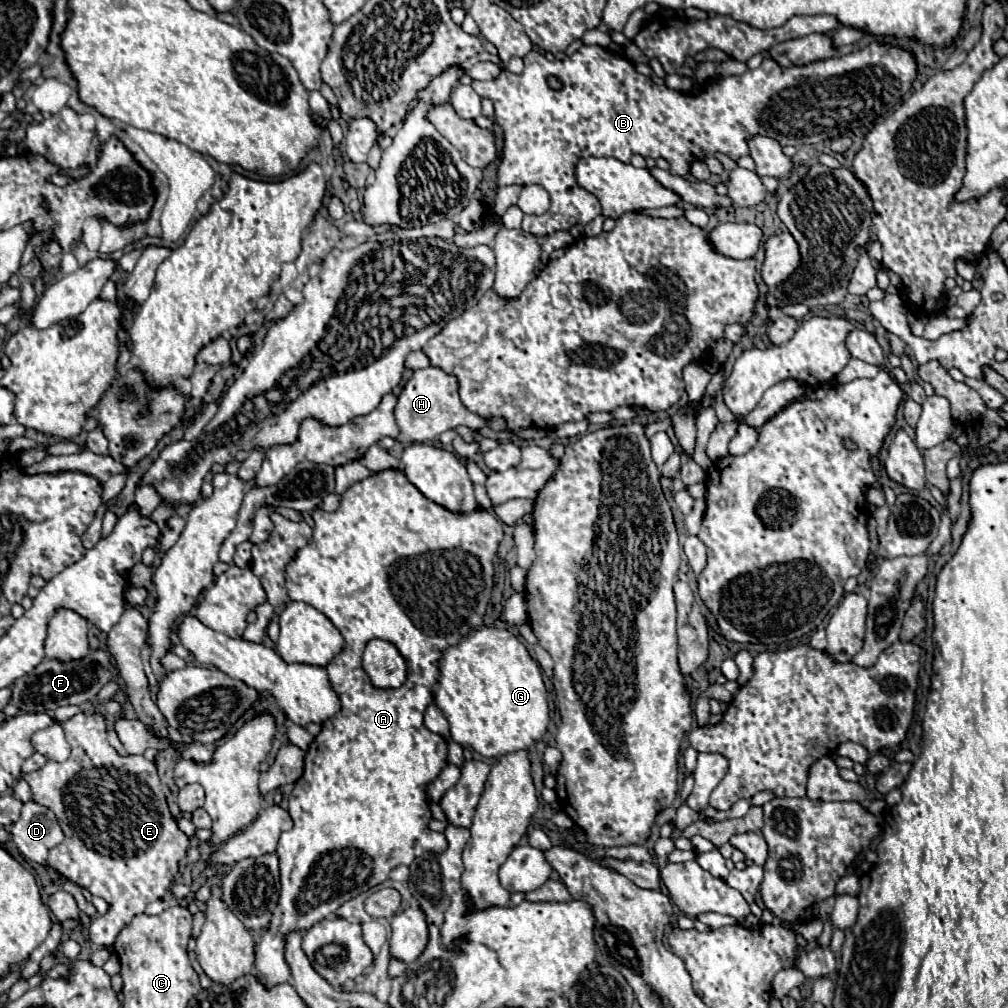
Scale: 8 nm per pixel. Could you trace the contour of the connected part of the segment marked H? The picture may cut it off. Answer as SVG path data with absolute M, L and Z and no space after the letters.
M427 367L427 369L413 371L413 375L403 385L403 389L397 397L395 421L397 421L397 427L399 427L399 435L395 437L395 441L403 443L403 445L435 441L443 431L455 429L459 425L465 425L465 427L471 427L471 429L489 427L493 431L505 431L507 429L503 419L483 419L483 417L467 411L467 407L463 407L463 403L459 399L455 377L447 375L445 371L439 371L437 367Z

